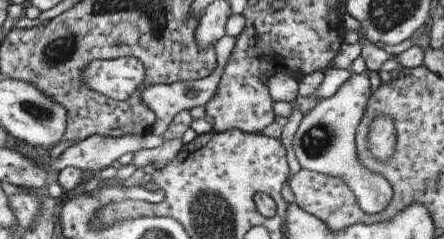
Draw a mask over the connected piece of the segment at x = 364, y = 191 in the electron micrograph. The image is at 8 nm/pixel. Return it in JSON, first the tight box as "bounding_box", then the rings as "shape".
{"bounding_box":[292,72,394,215],"shape":[[[369,72],[352,74],[335,95],[321,100],[314,109],[304,115],[292,147],[302,168],[330,177],[340,177],[350,187],[360,209],[365,214],[374,215],[389,207],[394,198],[394,191],[388,178],[382,176],[380,172],[368,170],[358,160],[356,129],[362,122],[364,111],[369,107],[371,97]]]}

